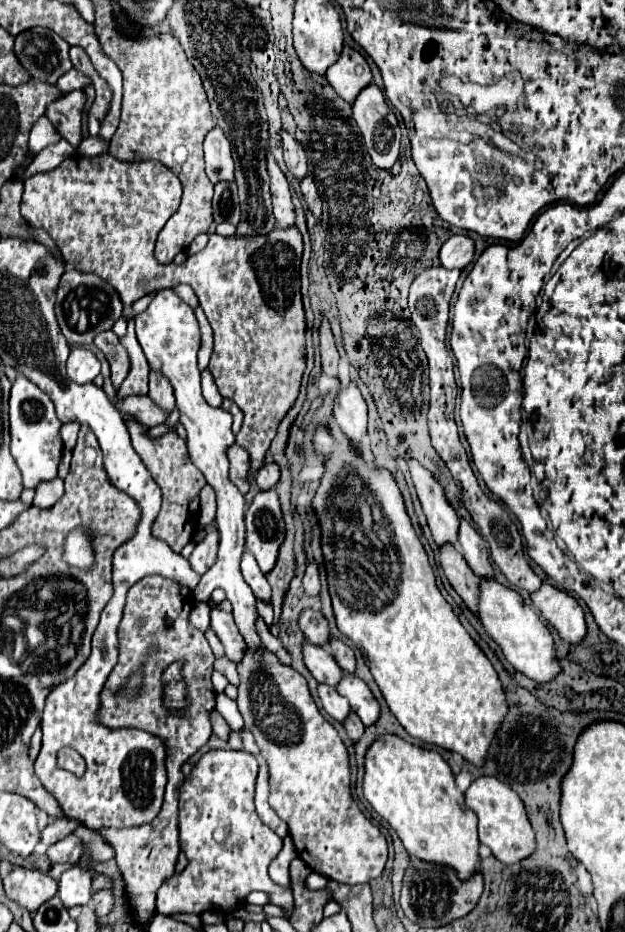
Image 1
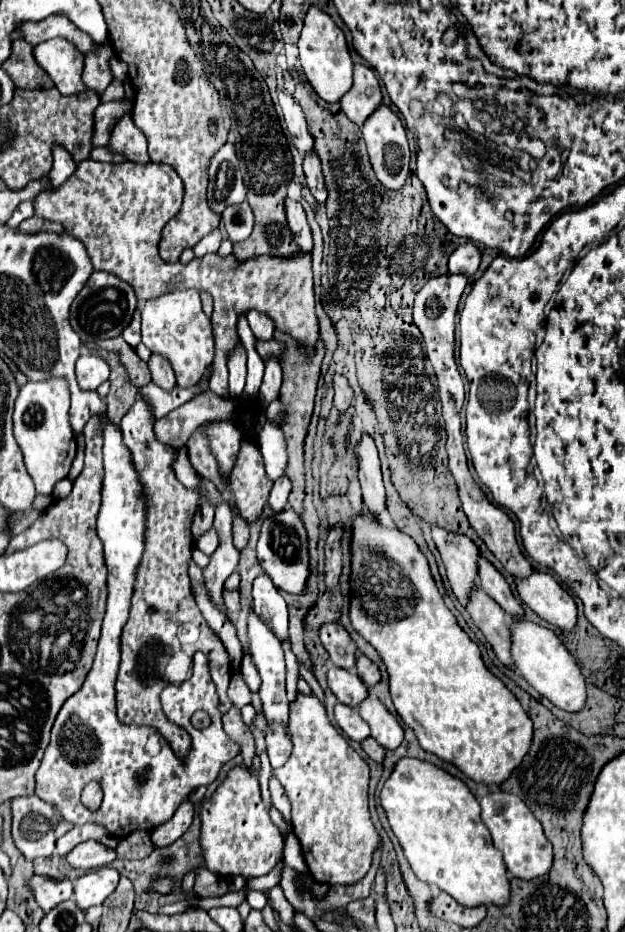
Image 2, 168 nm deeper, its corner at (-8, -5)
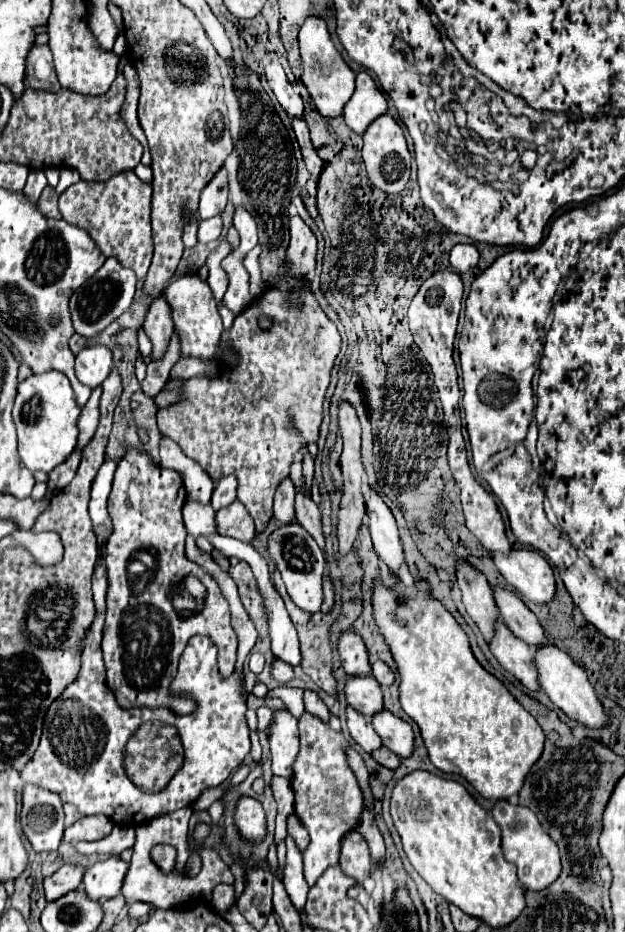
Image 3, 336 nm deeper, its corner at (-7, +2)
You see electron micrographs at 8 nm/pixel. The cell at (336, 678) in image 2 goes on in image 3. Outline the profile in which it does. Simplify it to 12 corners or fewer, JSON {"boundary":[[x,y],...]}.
{"boundary":[[348,677],[346,701],[368,719],[384,709],[374,677]]}

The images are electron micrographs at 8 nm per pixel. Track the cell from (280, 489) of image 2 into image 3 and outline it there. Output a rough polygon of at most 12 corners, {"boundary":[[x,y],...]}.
{"boundary":[[282,481],[274,497],[274,517],[282,525],[296,523],[294,485]]}

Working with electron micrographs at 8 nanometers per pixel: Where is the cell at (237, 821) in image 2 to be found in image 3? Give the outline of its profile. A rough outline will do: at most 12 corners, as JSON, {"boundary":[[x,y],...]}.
{"boundary":[[240,799],[236,825],[246,839],[260,841],[266,833],[262,805]]}

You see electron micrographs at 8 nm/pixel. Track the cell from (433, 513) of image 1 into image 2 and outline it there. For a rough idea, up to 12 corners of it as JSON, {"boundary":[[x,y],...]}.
{"boundary":[[435,524],[449,584],[465,606],[477,580],[477,546]]}

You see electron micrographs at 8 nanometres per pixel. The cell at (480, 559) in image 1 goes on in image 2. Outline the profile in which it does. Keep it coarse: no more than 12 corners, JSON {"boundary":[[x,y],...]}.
{"boundary":[[479,554],[481,588],[513,618],[523,616],[503,574]]}

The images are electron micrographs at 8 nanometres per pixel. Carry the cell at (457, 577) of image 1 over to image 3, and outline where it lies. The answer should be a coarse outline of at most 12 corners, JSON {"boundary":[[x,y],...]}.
{"boundary":[[506,631],[490,651],[498,663],[526,689],[540,691],[534,651]]}

